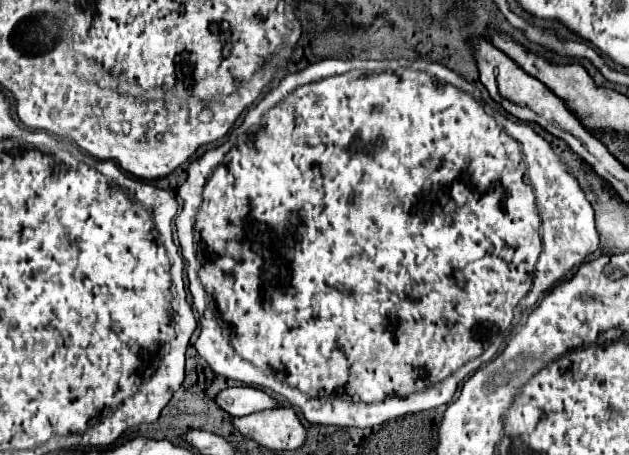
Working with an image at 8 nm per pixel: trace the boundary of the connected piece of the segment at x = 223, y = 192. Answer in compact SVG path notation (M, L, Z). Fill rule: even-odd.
M323 59L299 73L285 75L281 83L275 89L271 89L261 99L259 105L253 107L255 113L251 113L251 117L261 115L261 123L257 123L257 127L245 127L245 131L237 135L237 143L233 143L231 149L229 149L229 141L215 149L209 149L201 157L201 169L197 165L199 159L195 161L195 165L191 165L191 169L187 169L189 173L187 181L179 189L179 197L183 199L183 209L175 219L177 235L179 235L183 257L185 257L185 271L189 277L189 291L193 295L193 303L201 317L199 319L201 333L195 343L197 353L211 365L211 369L217 375L241 381L245 385L273 389L275 393L283 395L293 407L299 407L309 423L317 423L317 425L375 427L375 425L381 425L385 421L397 419L407 413L435 409L439 405L449 403L457 391L459 381L467 377L465 363L475 357L481 357L483 353L489 353L489 355L497 353L497 349L505 341L505 333L507 333L505 329L511 327L515 305L529 293L523 299L525 309L533 307L561 279L571 277L577 271L577 267L585 261L587 255L599 249L599 233L595 229L595 217L593 217L591 203L585 199L585 193L579 187L577 179L573 177L569 165L551 149L551 145L541 135L533 131L533 127L530 127L528 123L509 120L487 104L485 105L475 85L467 83L461 75L457 75L455 71L447 69L440 63L405 59L365 60L364 62L363 67L359 69L359 61ZM341 395L347 395L353 399L357 395L365 403L339 399Z

